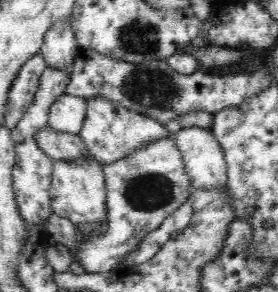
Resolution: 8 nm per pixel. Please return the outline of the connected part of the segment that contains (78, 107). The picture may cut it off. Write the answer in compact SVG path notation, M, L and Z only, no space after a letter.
M65 92L52 104L47 126L57 132L79 135L87 118L87 108L87 99Z

